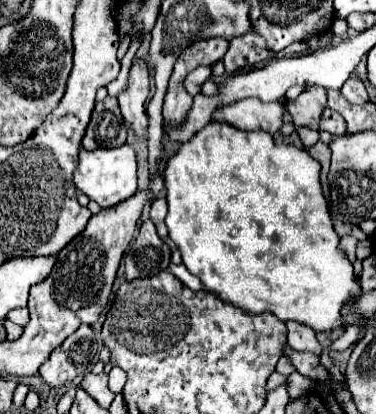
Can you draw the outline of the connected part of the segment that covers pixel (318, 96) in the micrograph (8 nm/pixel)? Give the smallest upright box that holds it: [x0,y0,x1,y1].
[287,85,327,129]

